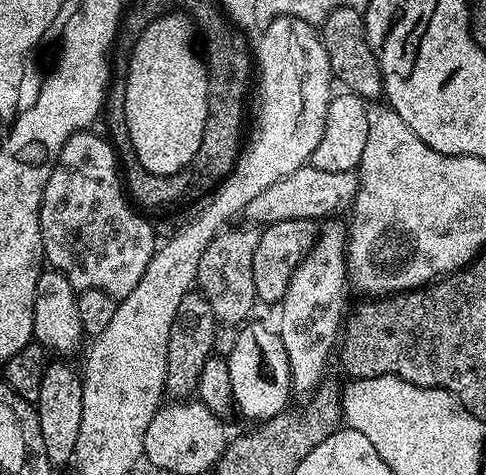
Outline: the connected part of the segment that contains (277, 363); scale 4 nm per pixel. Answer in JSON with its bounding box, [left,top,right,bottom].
[227,322,291,422]

